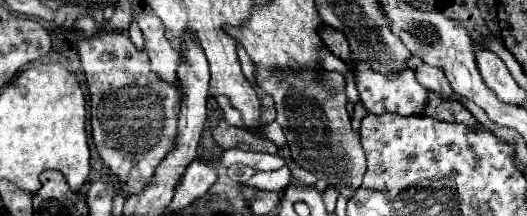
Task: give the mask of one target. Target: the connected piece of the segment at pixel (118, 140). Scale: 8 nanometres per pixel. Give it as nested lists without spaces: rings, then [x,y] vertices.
[[[76,30],[78,54],[90,90],[92,138],[100,158],[124,184],[122,194],[138,194],[150,186],[154,170],[162,158],[176,146],[178,134],[178,86],[162,82],[150,70],[146,48],[138,50],[126,34],[104,32],[86,36]]]

